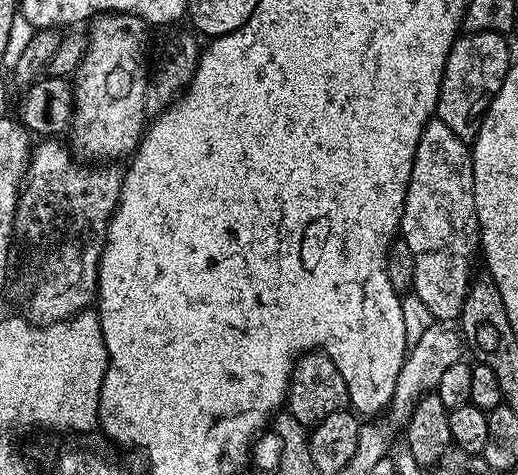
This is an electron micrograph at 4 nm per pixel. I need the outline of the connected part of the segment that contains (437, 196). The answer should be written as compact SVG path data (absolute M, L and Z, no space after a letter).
M436 117L426 124L418 142L412 177L408 181L402 206L400 237L408 243L415 261L412 291L424 301L435 320L457 320L461 316L462 306L475 274L474 258L477 260L480 255L480 232L474 192L474 157L467 143L456 137L456 133L452 133L452 129L448 129L448 125L444 125L444 121Z

